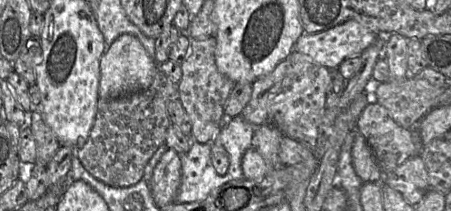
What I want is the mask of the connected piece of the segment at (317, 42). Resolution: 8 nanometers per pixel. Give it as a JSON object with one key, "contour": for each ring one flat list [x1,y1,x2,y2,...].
{"contour":[[347,20,319,33,302,34,294,50,309,56,319,65,336,70,343,60,360,56,377,37,356,20]]}

